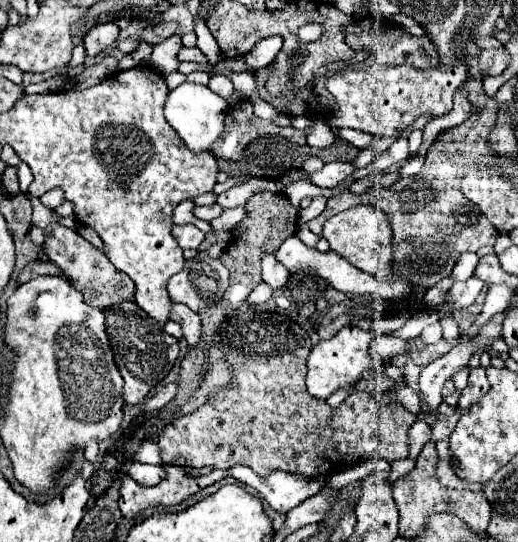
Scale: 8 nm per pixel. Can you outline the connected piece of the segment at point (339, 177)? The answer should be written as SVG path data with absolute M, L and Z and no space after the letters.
M332 161L332 163L326 163L320 171L312 173L312 175L310 175L310 181L312 181L316 187L330 187L330 189L332 189L332 187L344 183L352 173L354 173L352 163Z

